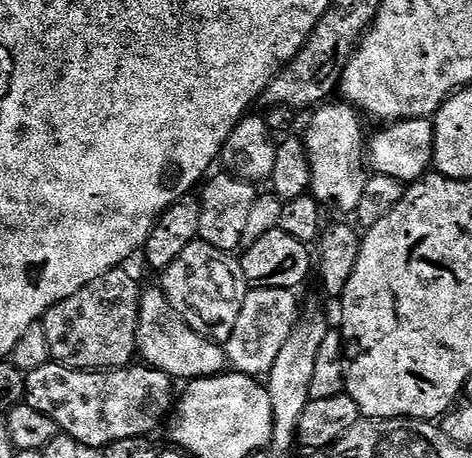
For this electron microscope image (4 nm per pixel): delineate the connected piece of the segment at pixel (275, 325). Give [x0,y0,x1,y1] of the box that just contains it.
[223,287,301,377]

